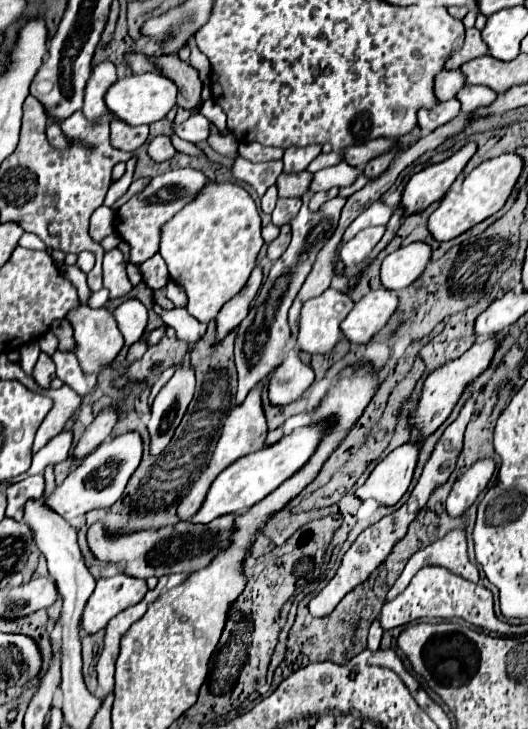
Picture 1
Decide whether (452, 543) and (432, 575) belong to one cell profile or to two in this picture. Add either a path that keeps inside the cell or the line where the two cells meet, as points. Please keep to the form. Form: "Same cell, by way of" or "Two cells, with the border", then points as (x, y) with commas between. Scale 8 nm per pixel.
Two cells, with the border (399, 596), (409, 586), (413, 576), (427, 566), (442, 566), (453, 572), (453, 574), (457, 574), (457, 576), (474, 583)

